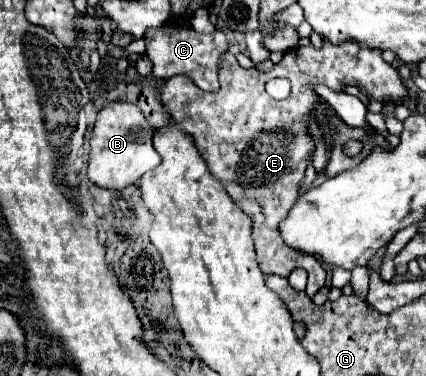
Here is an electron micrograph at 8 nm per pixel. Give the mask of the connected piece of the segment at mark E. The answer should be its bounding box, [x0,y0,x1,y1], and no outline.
[161,44,407,296]

